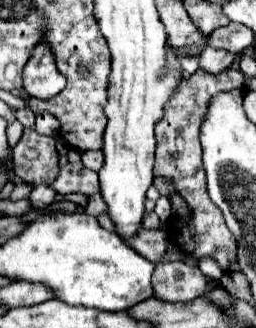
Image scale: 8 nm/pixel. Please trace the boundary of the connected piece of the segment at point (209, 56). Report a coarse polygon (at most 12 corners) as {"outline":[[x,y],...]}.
{"outline":[[207,46],[201,68],[219,74],[231,68],[235,54]]}

